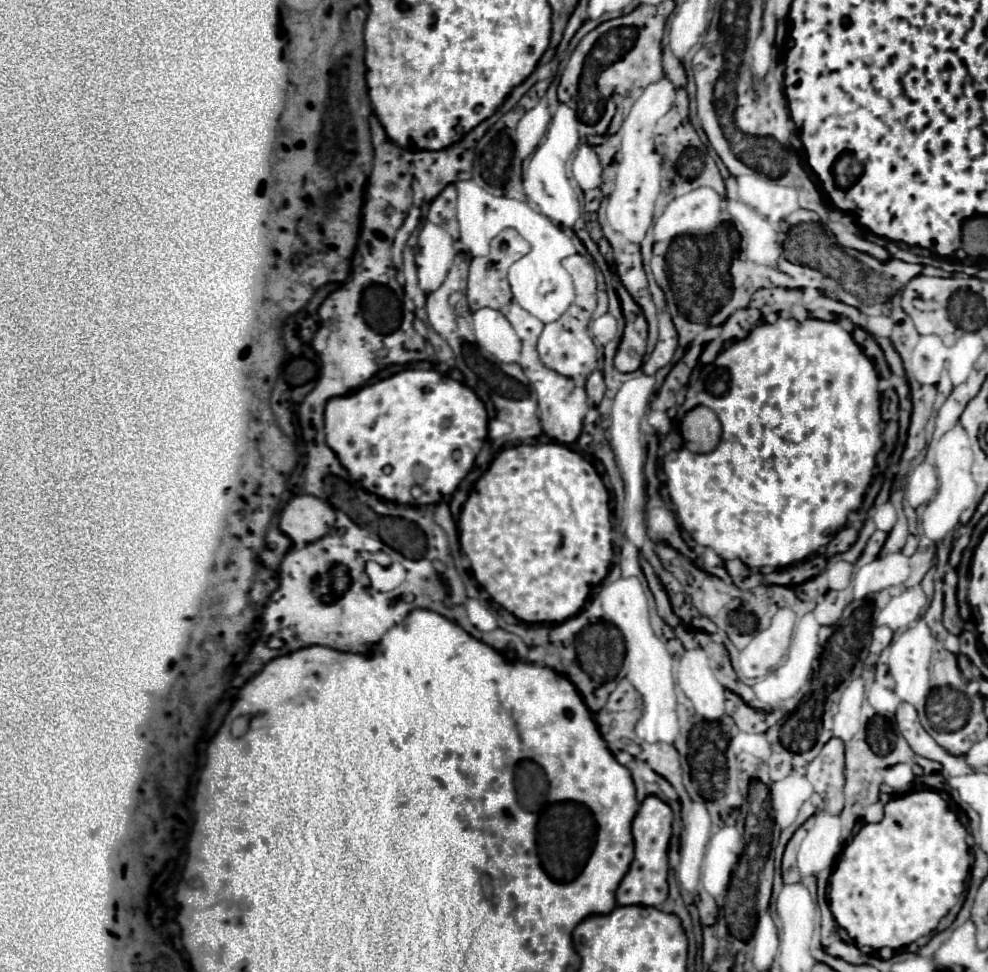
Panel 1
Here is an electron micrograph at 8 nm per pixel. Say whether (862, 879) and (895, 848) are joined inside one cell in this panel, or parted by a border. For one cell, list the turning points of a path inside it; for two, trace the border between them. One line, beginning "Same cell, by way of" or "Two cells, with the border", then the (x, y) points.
Same cell, by way of (864, 868)

